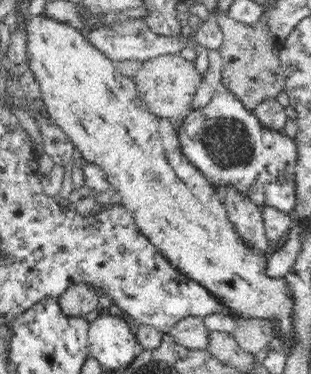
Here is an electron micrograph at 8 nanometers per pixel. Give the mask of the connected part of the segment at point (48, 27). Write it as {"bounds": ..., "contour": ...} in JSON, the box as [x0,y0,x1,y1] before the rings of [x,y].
{"bounds":[22,16,294,356],"contour":[[[43,16],[36,18],[37,19],[33,19],[29,22],[26,21],[22,28],[27,34],[27,55],[28,61],[30,61],[30,69],[34,73],[34,77],[39,81],[42,95],[42,101],[40,101],[39,105],[41,109],[51,117],[52,121],[56,123],[61,130],[63,130],[63,133],[69,137],[69,140],[71,140],[76,149],[84,155],[89,164],[95,164],[104,171],[109,186],[113,187],[113,189],[119,193],[119,197],[121,197],[120,203],[133,215],[139,232],[144,237],[147,237],[147,240],[162,254],[162,257],[167,259],[171,263],[171,266],[179,270],[181,274],[199,283],[213,297],[217,298],[217,300],[229,310],[229,315],[232,315],[238,320],[244,320],[245,318],[271,320],[271,322],[273,322],[273,331],[276,331],[273,337],[277,337],[281,340],[282,344],[285,343],[286,346],[288,346],[287,349],[283,350],[285,355],[288,356],[291,347],[293,347],[292,341],[294,340],[294,321],[292,321],[294,314],[293,292],[289,290],[289,286],[287,286],[287,282],[285,282],[284,278],[267,276],[266,269],[269,263],[269,254],[260,254],[257,250],[253,250],[253,248],[247,245],[247,242],[239,236],[239,233],[235,230],[235,226],[233,226],[233,222],[229,220],[229,212],[227,212],[227,207],[223,203],[222,197],[218,194],[217,187],[211,183],[182,152],[176,122],[169,118],[159,118],[153,112],[150,112],[143,101],[139,99],[140,93],[136,88],[133,78],[130,78],[125,72],[122,72],[117,67],[115,61],[99,52],[99,50],[85,38],[83,31],[70,27],[65,23],[60,23],[55,19],[44,19]]]}

